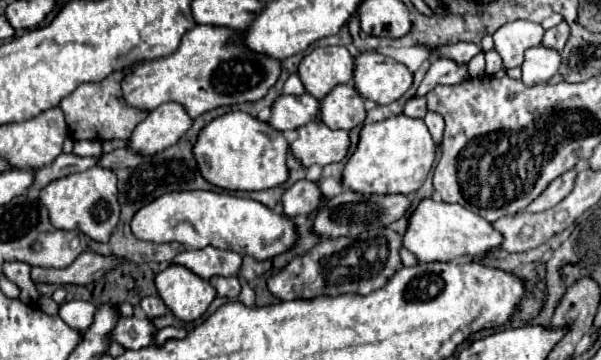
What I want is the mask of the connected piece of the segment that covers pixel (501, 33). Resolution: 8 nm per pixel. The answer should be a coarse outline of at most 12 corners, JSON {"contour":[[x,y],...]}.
{"contour":[[518,19],[494,33],[504,67],[520,67],[524,51],[542,43],[538,23]]}

